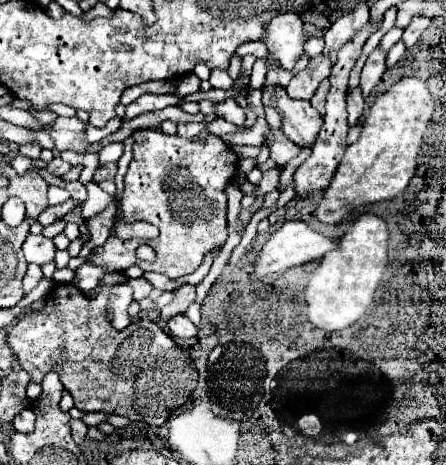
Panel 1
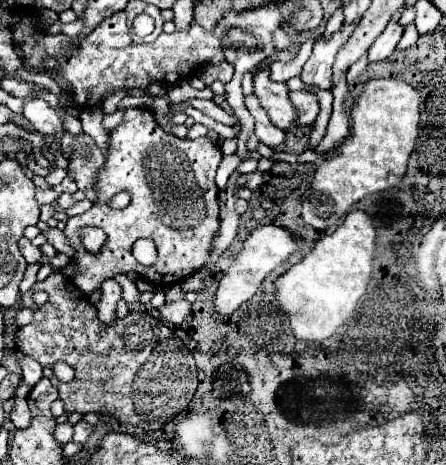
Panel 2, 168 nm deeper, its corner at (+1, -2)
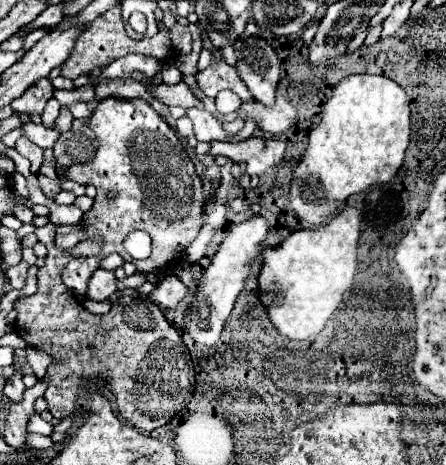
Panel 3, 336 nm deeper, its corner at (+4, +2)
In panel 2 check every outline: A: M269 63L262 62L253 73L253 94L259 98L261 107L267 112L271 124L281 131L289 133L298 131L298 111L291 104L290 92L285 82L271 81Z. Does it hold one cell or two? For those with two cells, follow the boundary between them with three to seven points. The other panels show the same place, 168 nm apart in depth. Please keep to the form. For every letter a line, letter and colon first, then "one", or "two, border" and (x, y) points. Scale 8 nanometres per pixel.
A: one

